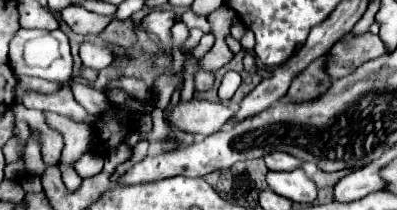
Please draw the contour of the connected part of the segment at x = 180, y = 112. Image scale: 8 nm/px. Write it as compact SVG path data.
M194 97L190 101L178 101L168 115L168 123L178 131L186 131L196 137L208 137L228 123L232 115L234 111L224 103L212 103Z

